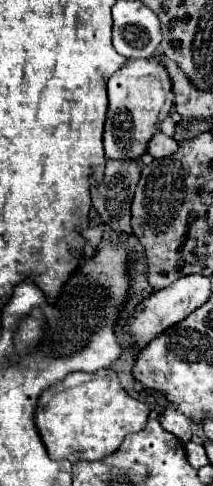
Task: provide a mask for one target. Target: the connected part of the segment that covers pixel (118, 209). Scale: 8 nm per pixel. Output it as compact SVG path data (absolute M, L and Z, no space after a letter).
M108 160L104 182L92 188L92 206L100 214L100 220L116 232L132 234L130 204L138 180L140 170L136 162Z

